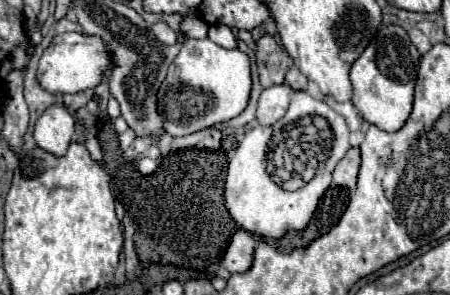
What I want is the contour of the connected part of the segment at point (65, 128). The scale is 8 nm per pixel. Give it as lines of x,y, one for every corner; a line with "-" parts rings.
59,104
59,106
49,106
39,116
33,138
39,148
55,156
63,156
73,140
73,132
75,132
75,118
65,104

